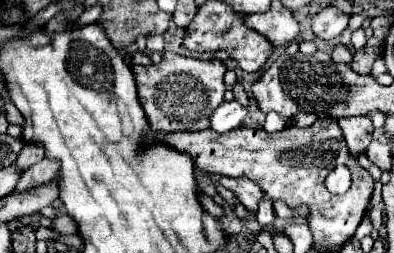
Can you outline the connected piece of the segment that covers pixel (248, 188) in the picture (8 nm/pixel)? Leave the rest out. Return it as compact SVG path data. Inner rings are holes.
M219 177L217 179L225 189L235 191L237 199L249 209L249 211L257 211L257 205L261 201L261 197L265 197L265 193L253 185L253 181L245 179L245 177Z

